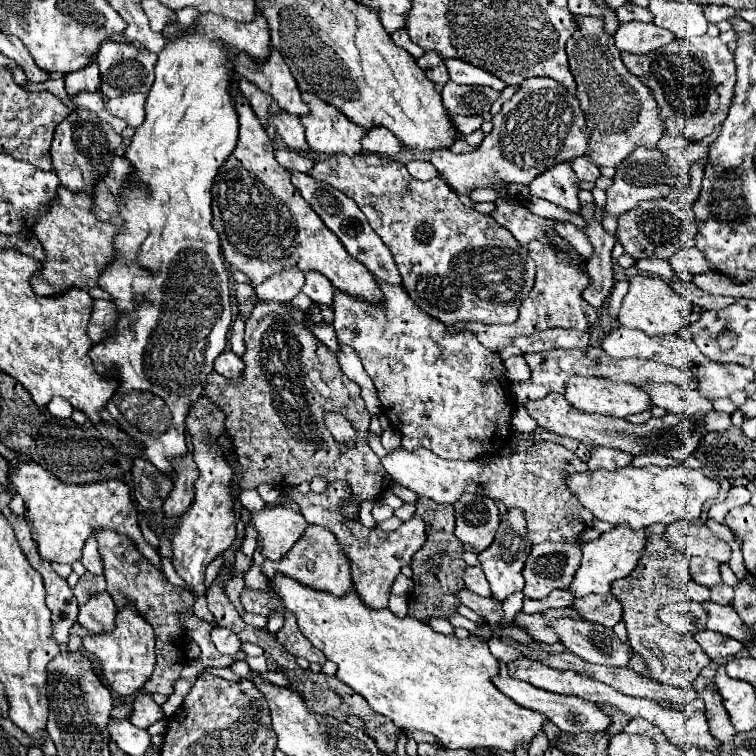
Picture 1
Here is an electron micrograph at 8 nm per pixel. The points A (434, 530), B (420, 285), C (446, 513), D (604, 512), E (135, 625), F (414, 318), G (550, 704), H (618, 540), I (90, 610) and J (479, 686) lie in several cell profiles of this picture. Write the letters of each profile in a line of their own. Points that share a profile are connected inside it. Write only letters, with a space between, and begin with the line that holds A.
A C
B
D
E
F
G
H
I
J

